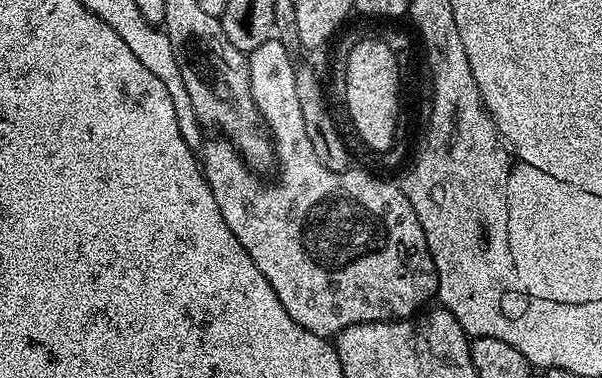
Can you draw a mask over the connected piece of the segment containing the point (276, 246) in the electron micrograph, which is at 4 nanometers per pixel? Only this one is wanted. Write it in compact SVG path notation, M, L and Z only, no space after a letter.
M274 38L263 42L263 46L248 53L247 59L253 101L261 112L261 117L265 119L270 136L273 137L273 147L277 154L276 167L279 172L281 168L281 188L277 184L268 184L265 181L268 179L262 178L254 172L245 163L240 152L228 140L224 138L206 139L199 152L199 163L205 173L205 181L208 182L215 194L219 214L223 214L223 222L227 222L227 226L231 226L231 234L235 234L235 238L243 246L243 250L247 250L247 254L251 254L251 262L255 262L255 266L259 266L263 278L267 278L267 282L271 282L271 290L275 290L279 302L283 302L283 310L287 310L287 314L291 314L291 318L295 318L295 322L299 322L299 326L303 326L303 330L311 330L311 334L316 336L335 338L344 328L350 328L356 324L370 324L380 320L404 320L414 315L418 310L424 309L428 305L425 303L429 299L432 301L437 294L437 271L435 270L435 262L429 253L427 238L423 234L423 226L419 226L419 218L415 214L415 210L411 210L411 202L407 202L407 198L401 193L401 189L396 183L380 180L379 177L372 176L369 172L360 172L356 166L350 167L345 172L333 173L319 164L319 159L315 158L315 153L311 148L311 141L307 138L307 126L303 126L303 110L299 110L299 98L295 94L297 68L295 63L293 64L292 58L289 57L288 50L280 44L279 40Z

